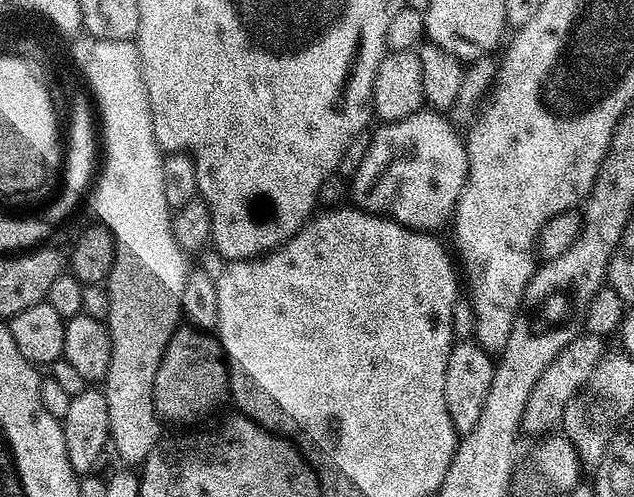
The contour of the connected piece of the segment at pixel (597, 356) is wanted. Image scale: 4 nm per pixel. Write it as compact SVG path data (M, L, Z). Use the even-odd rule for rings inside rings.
M589 333L577 335L555 357L552 365L548 365L548 369L544 369L544 377L540 377L540 381L536 381L536 389L532 389L532 397L528 397L528 405L524 409L522 431L525 434L542 437L547 433L553 432L561 424L565 407L573 398L578 396L578 392L582 390L589 378L592 377L593 371L603 359L604 350L602 350L602 343L604 343L604 339L601 335L591 335Z

